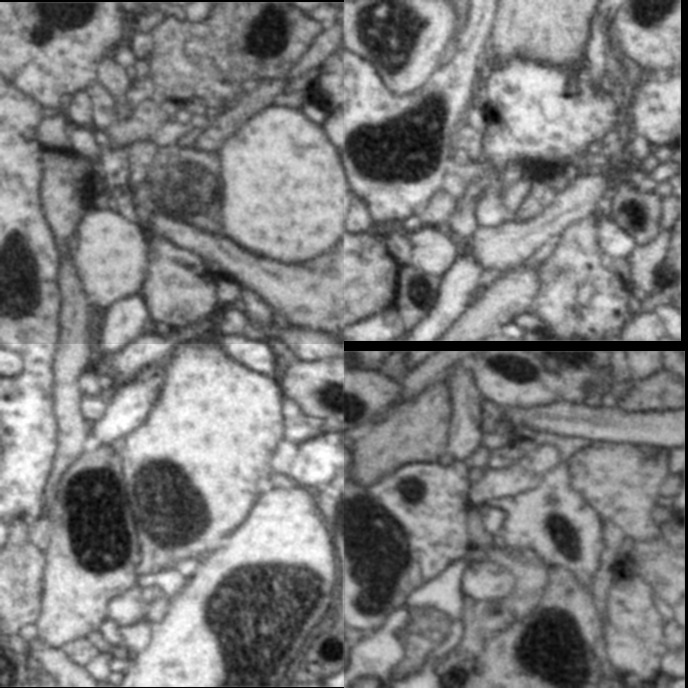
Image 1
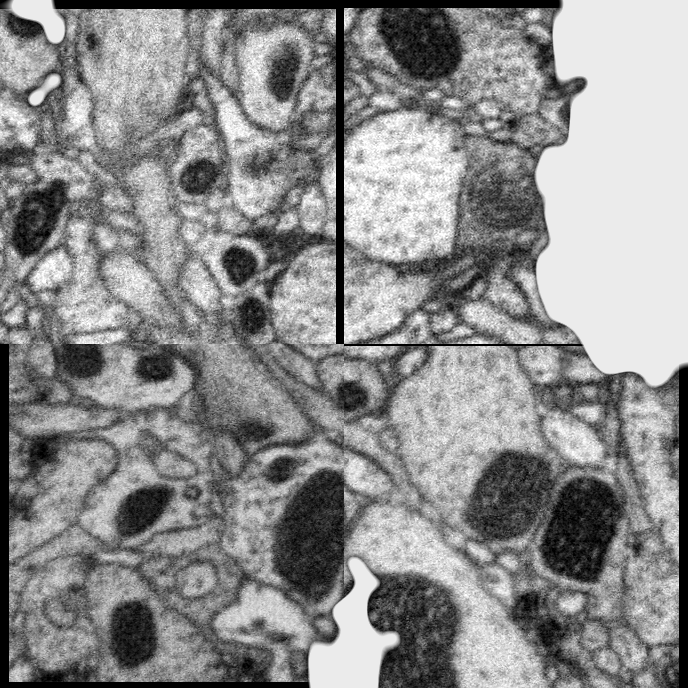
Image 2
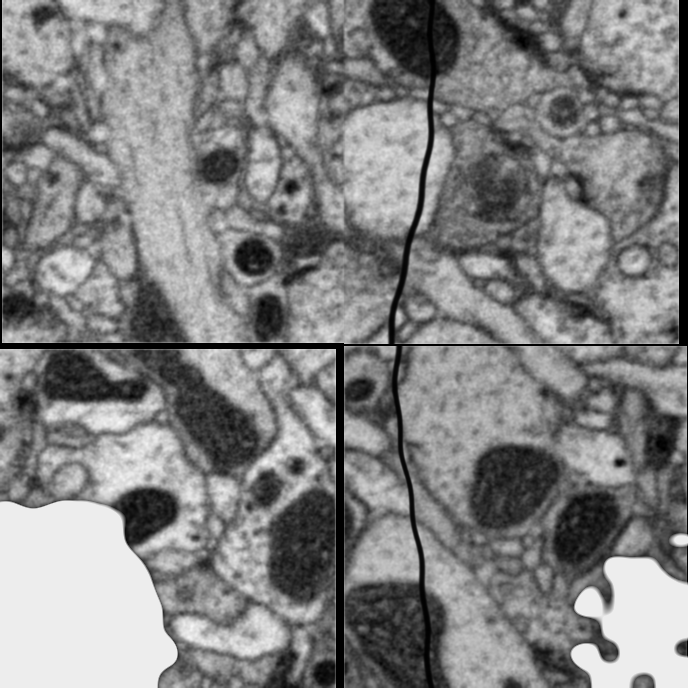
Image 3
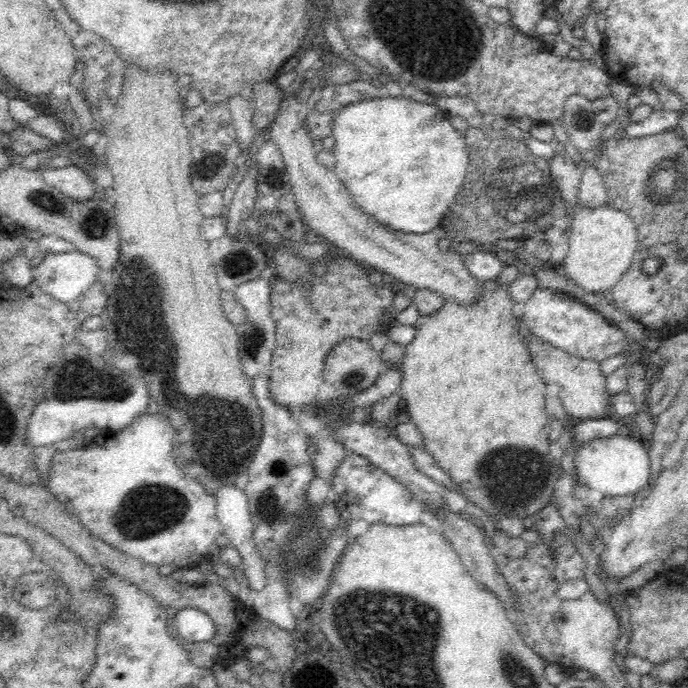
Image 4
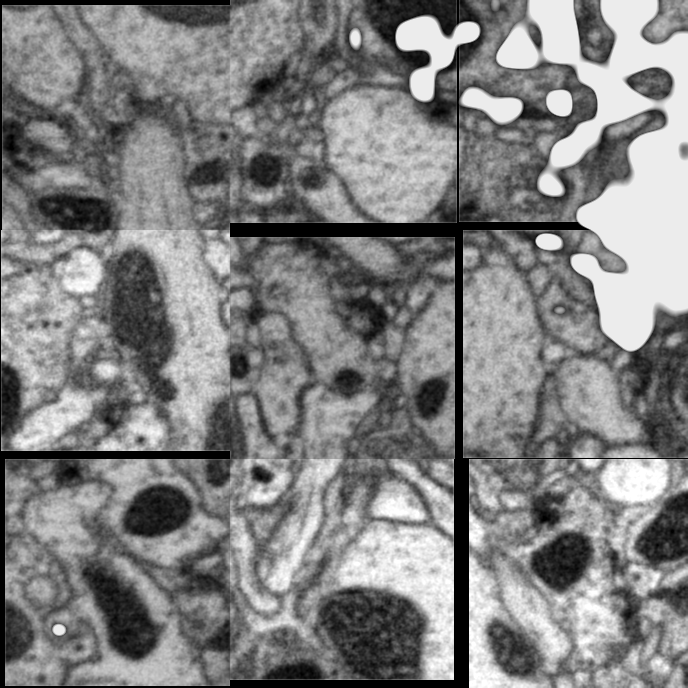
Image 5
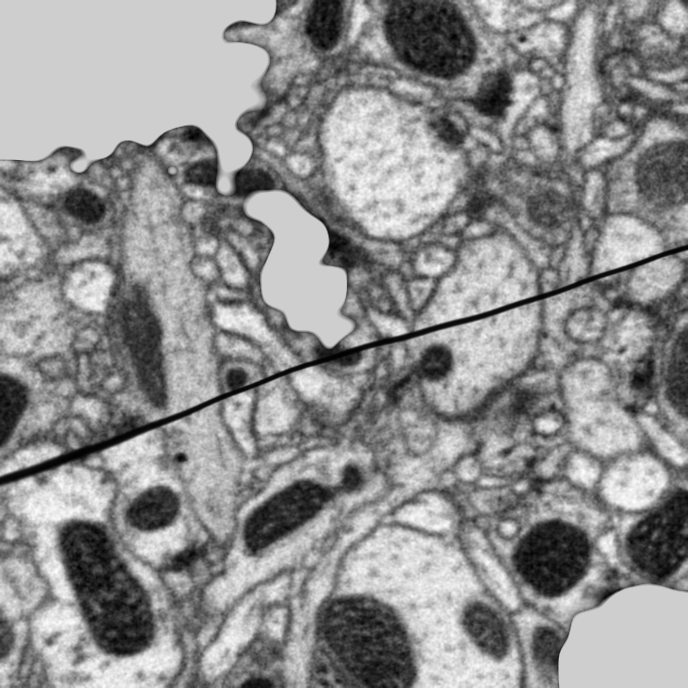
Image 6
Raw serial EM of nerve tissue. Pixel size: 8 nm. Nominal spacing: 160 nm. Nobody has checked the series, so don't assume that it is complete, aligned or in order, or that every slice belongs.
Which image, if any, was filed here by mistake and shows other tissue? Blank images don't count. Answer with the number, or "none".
none

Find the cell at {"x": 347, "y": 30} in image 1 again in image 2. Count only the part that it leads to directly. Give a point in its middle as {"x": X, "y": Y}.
{"x": 273, "y": 62}

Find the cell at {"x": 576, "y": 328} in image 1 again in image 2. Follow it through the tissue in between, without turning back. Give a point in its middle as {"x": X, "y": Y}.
{"x": 84, "y": 306}

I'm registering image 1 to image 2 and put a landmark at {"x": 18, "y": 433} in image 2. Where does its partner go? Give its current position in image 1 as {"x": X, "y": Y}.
{"x": 673, "y": 446}

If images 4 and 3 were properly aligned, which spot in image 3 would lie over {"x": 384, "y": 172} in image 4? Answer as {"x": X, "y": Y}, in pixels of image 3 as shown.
{"x": 383, "y": 172}

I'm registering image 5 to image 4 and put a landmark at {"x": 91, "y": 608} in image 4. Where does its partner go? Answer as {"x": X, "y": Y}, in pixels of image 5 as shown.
{"x": 95, "y": 605}

